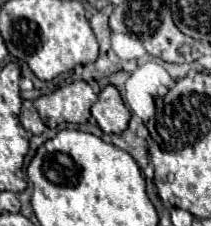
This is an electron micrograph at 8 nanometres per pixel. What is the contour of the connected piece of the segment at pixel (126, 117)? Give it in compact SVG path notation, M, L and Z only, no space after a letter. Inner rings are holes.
M106 85L100 91L98 101L92 105L92 115L104 133L122 133L132 117L114 85Z

